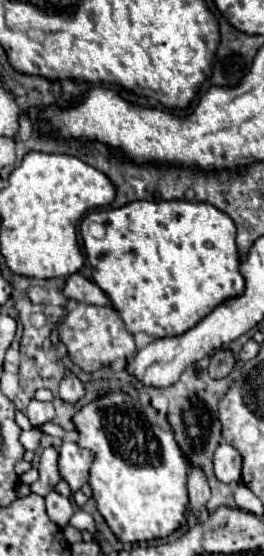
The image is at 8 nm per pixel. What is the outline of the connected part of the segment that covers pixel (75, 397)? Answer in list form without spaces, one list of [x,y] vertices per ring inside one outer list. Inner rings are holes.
[[[67,373],[65,379],[59,385],[59,397],[61,397],[61,401],[65,401],[65,403],[77,403],[79,399],[83,399],[83,395],[85,395],[85,389],[83,389],[81,381],[75,375]]]

